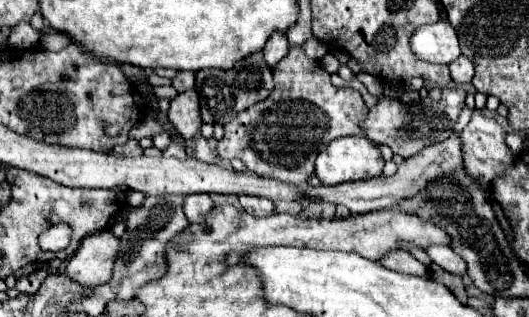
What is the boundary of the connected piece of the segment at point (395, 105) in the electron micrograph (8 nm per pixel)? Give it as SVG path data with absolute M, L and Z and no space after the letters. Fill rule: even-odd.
M444 88L440 102L432 102L430 98L420 100L416 104L416 116L414 116L414 106L402 104L398 100L380 98L378 104L370 110L370 114L366 118L364 132L378 146L386 144L386 146L390 146L394 150L394 154L410 158L416 152L420 152L422 148L426 148L426 146L444 142L454 132L454 124L458 120L458 114L464 108L464 98L466 98L464 90L460 90L460 88L458 90Z

